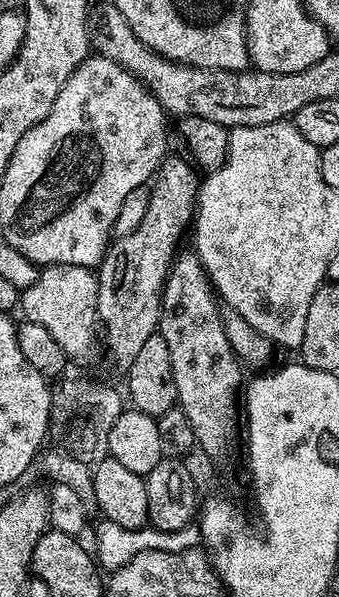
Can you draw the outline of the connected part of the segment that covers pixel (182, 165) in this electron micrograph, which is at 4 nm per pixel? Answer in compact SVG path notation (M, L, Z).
M165 157L154 175L142 224L138 224L134 232L116 238L109 245L96 274L96 317L102 327L102 342L108 345L109 356L124 372L127 372L130 364L134 364L134 356L138 356L142 344L146 344L146 340L157 333L164 282L172 268L173 259L181 249L180 237L184 229L187 226L189 229L194 222L198 171L187 157L172 157Z

